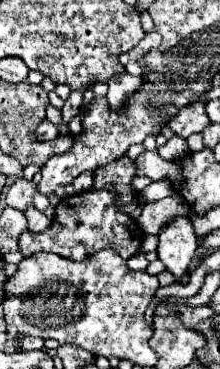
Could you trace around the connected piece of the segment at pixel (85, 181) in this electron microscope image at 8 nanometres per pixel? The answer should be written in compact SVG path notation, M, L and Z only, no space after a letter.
M83 172L83 174L79 174L79 176L71 182L71 186L75 188L75 192L91 190L91 172Z

